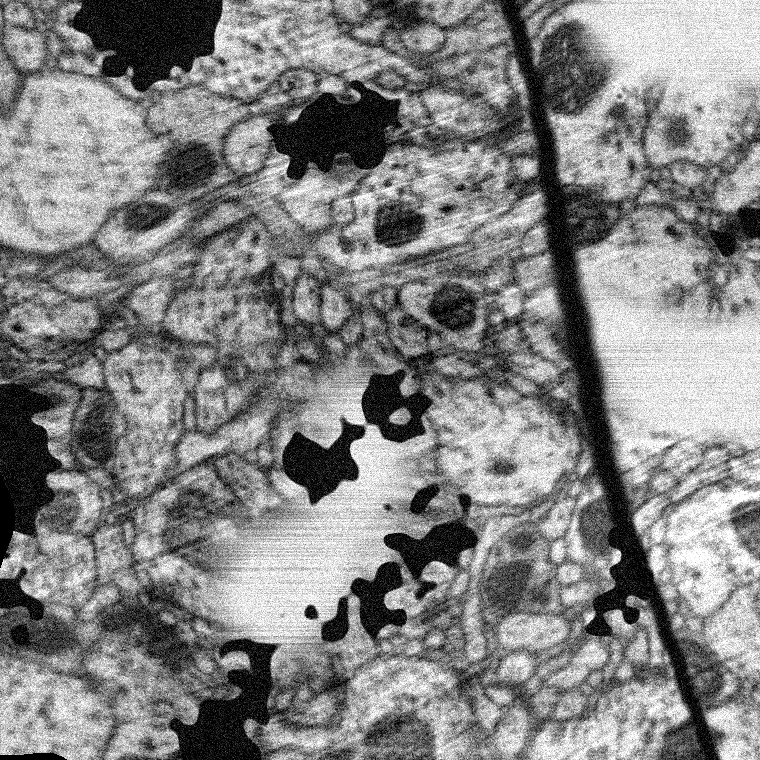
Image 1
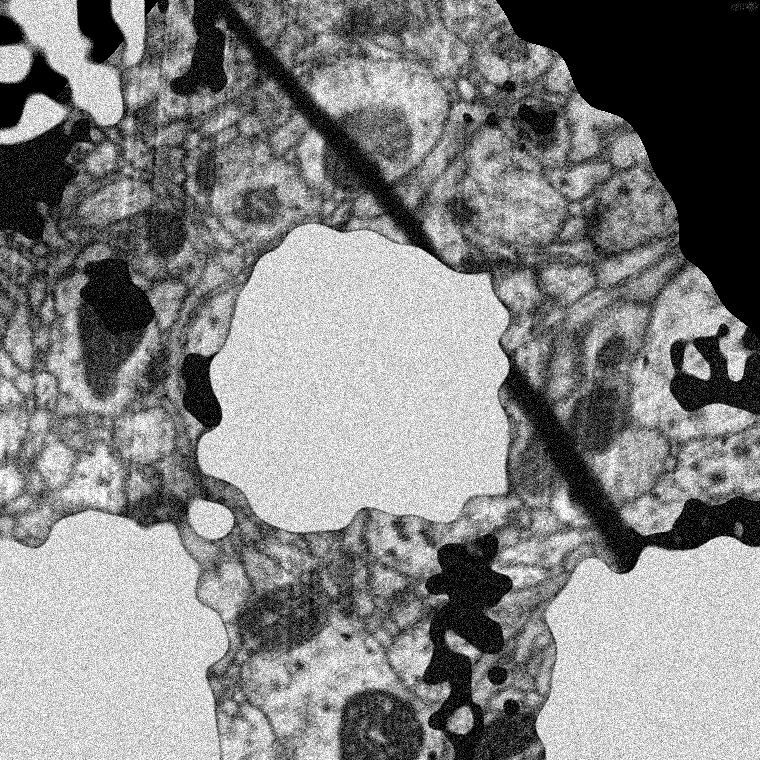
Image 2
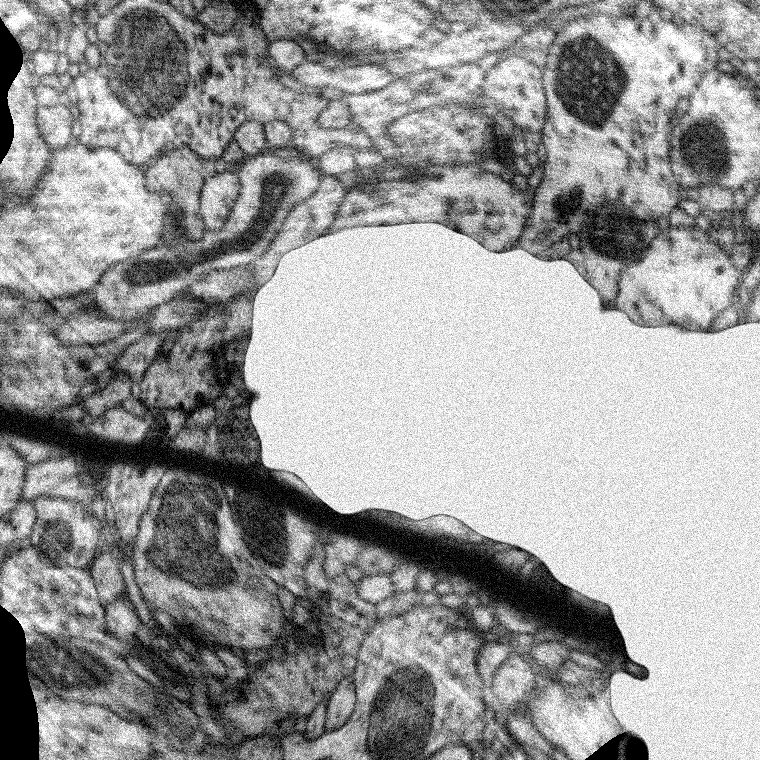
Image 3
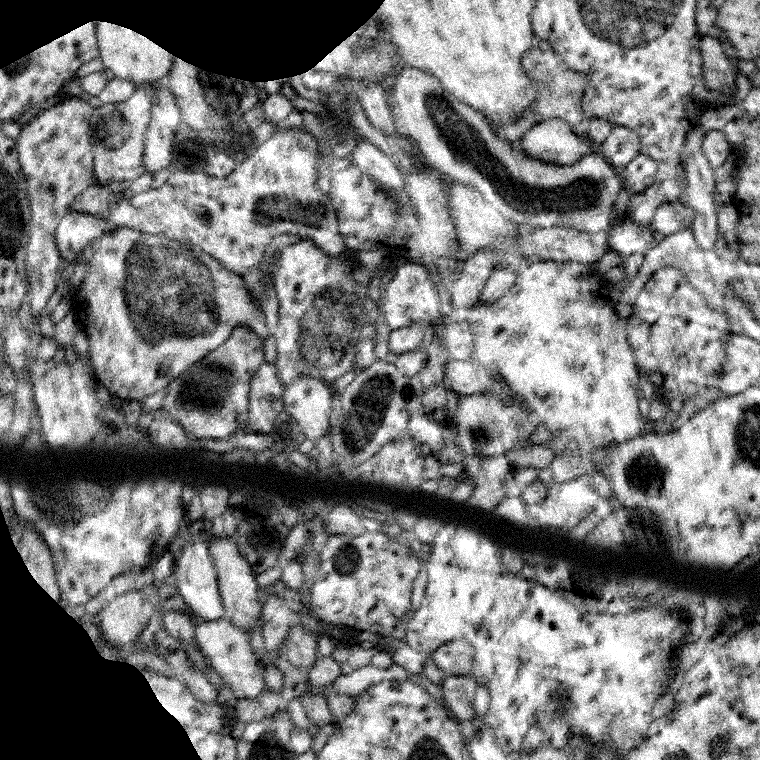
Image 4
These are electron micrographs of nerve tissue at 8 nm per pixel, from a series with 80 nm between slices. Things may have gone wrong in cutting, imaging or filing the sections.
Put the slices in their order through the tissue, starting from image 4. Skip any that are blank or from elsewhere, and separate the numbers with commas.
4, 3, 1, 2

